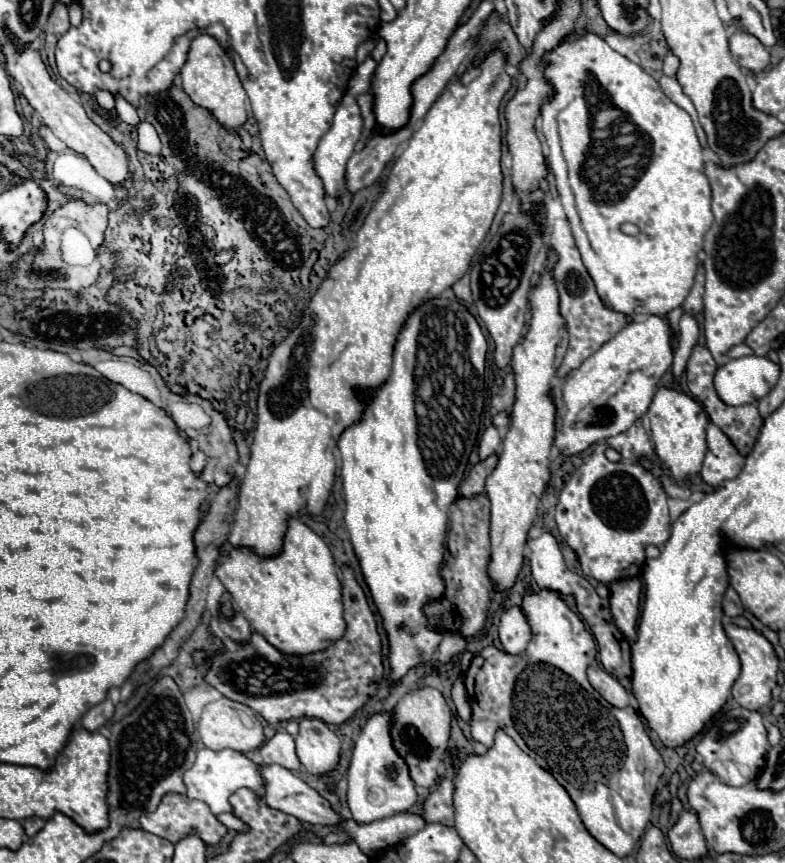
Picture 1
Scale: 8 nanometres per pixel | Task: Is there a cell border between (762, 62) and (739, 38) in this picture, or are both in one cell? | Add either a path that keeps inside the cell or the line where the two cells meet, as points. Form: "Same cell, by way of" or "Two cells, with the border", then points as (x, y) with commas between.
Same cell, by way of (753, 50)

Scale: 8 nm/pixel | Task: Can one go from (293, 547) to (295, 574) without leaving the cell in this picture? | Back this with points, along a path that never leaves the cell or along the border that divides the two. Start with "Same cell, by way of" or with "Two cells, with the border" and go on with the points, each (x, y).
Same cell, by way of (298, 560)

